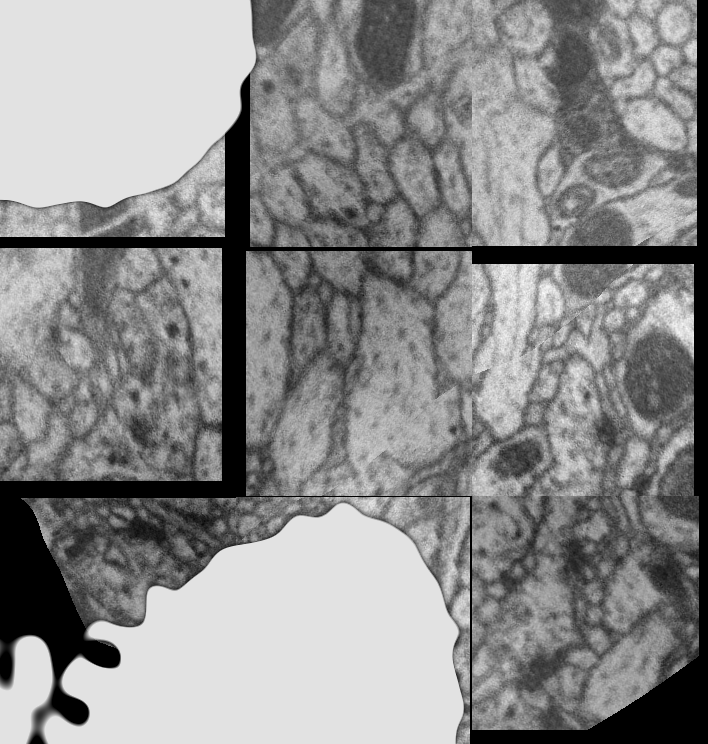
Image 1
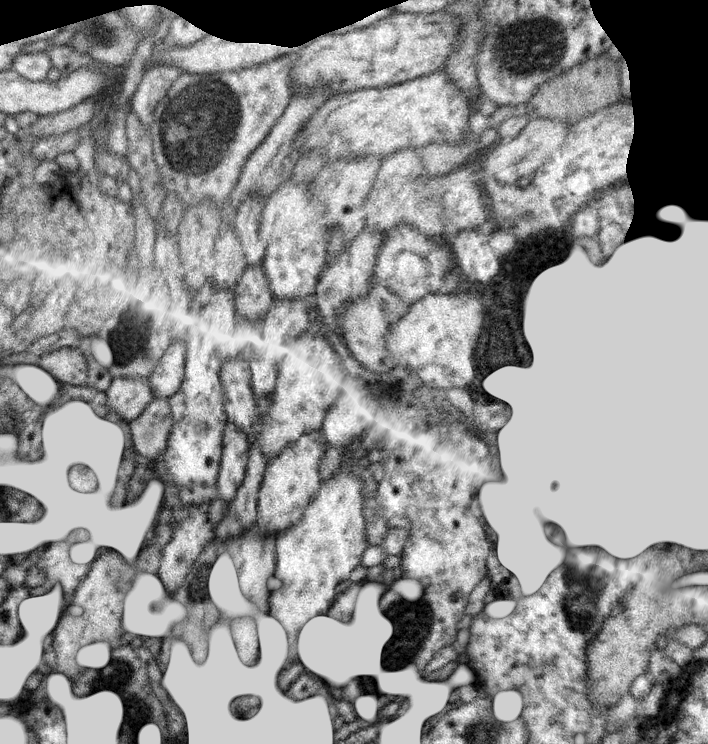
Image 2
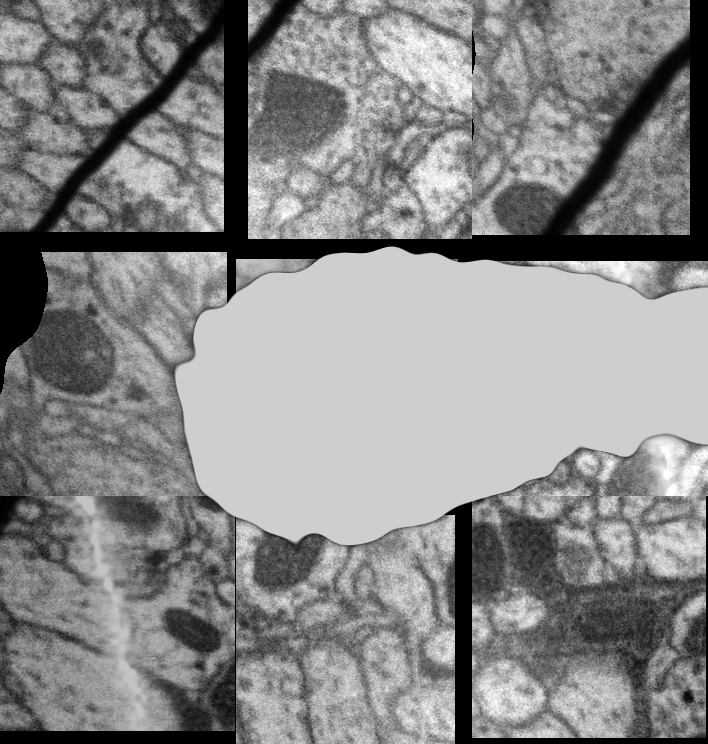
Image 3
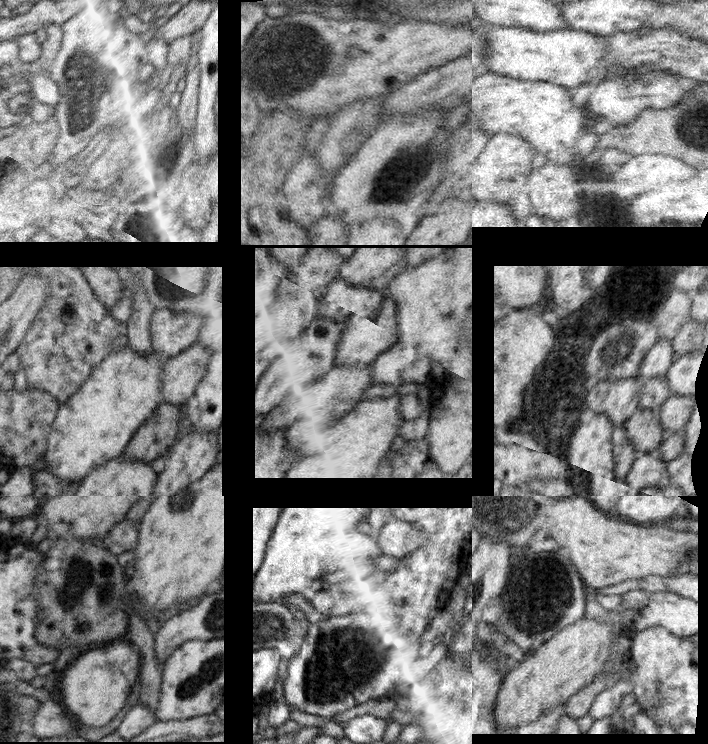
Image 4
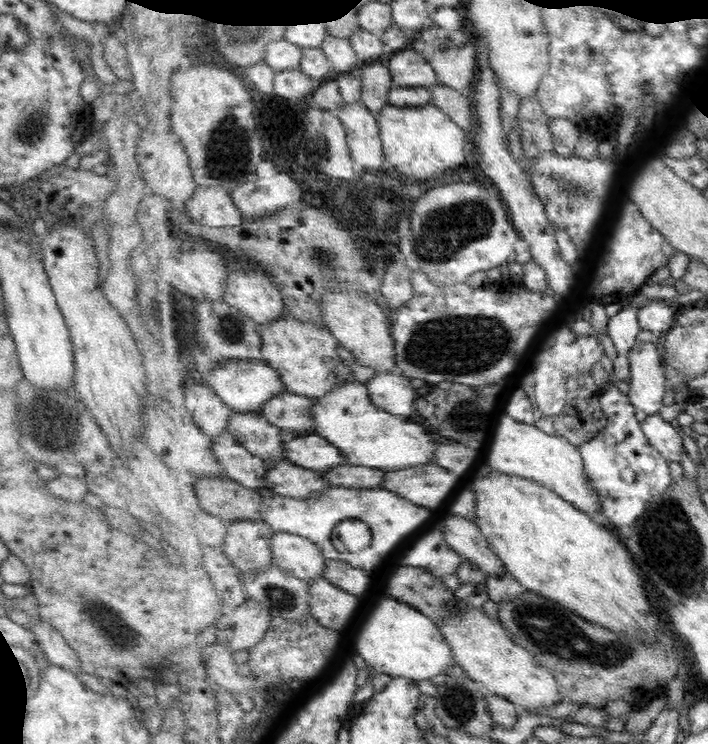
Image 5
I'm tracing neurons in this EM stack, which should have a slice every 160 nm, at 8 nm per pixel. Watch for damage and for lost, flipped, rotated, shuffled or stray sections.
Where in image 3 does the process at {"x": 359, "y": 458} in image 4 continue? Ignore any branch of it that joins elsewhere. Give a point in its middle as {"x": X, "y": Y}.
{"x": 36, "y": 591}

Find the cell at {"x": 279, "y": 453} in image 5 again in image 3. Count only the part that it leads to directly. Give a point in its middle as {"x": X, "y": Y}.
{"x": 32, "y": 84}

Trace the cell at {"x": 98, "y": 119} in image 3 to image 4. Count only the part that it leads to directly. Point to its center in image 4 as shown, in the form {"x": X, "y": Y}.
{"x": 321, "y": 266}

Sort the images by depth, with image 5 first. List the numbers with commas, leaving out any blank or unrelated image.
5, 3, 2, 4, 1

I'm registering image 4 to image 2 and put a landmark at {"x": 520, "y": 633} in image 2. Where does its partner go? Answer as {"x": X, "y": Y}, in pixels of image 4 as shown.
{"x": 445, "y": 695}

